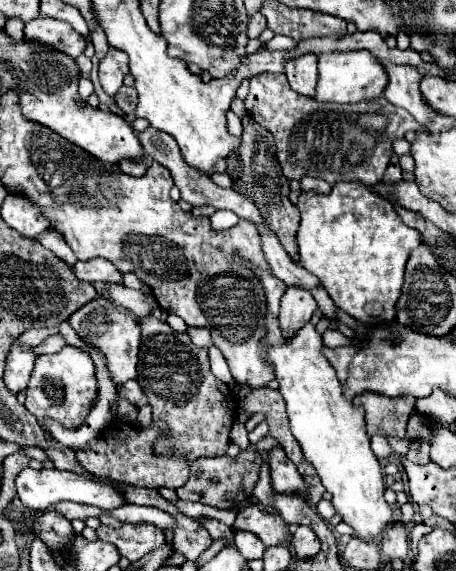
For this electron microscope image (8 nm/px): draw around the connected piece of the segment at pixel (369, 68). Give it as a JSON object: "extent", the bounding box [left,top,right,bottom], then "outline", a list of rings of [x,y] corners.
{"extent":[316,50,388,104],"outline":[[[368,50],[356,52],[330,52],[318,56],[320,84],[316,86],[316,100],[320,102],[338,102],[338,104],[356,104],[362,100],[376,100],[382,96],[388,76],[382,62]]]}

